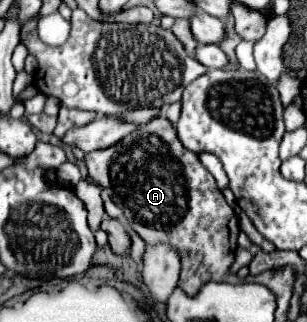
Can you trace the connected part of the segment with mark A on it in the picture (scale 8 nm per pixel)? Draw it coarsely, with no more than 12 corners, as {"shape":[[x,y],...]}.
{"shape":[[163,116],[85,154],[179,288],[231,282],[239,222]]}

